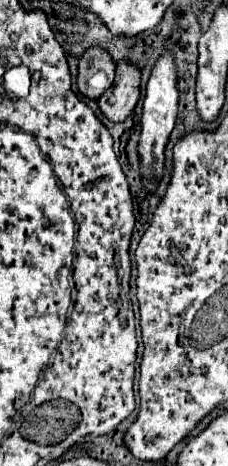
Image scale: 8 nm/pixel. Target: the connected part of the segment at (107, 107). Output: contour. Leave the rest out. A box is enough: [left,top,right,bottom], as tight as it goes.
[98,61,140,123]

